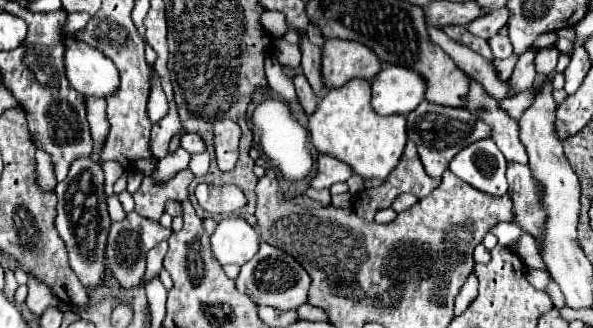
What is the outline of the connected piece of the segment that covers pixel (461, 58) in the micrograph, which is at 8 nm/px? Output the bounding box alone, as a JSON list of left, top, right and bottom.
[428,28,508,100]

